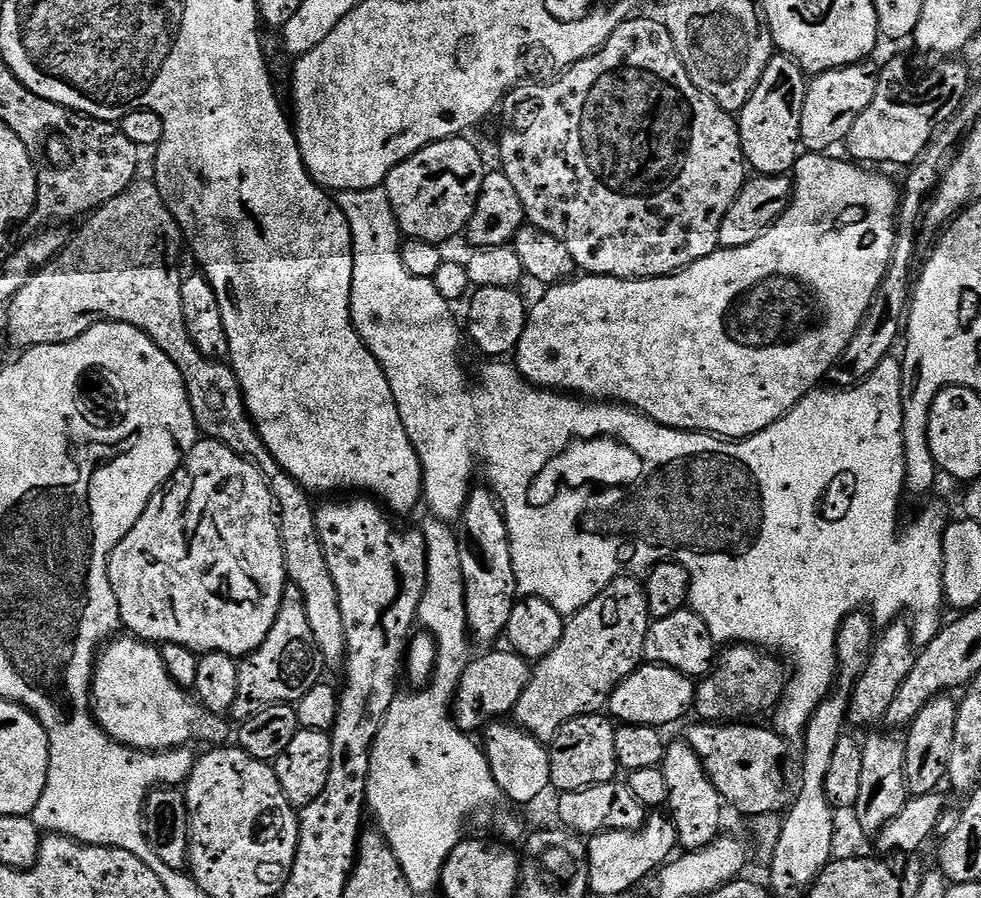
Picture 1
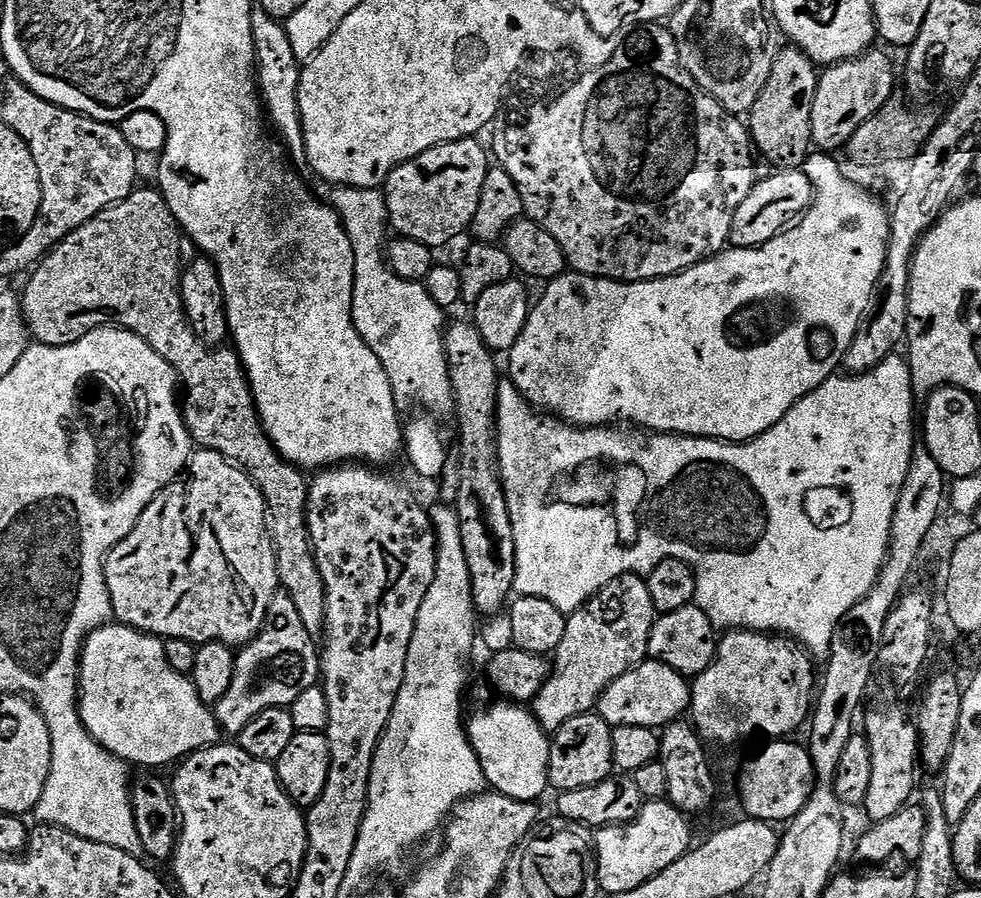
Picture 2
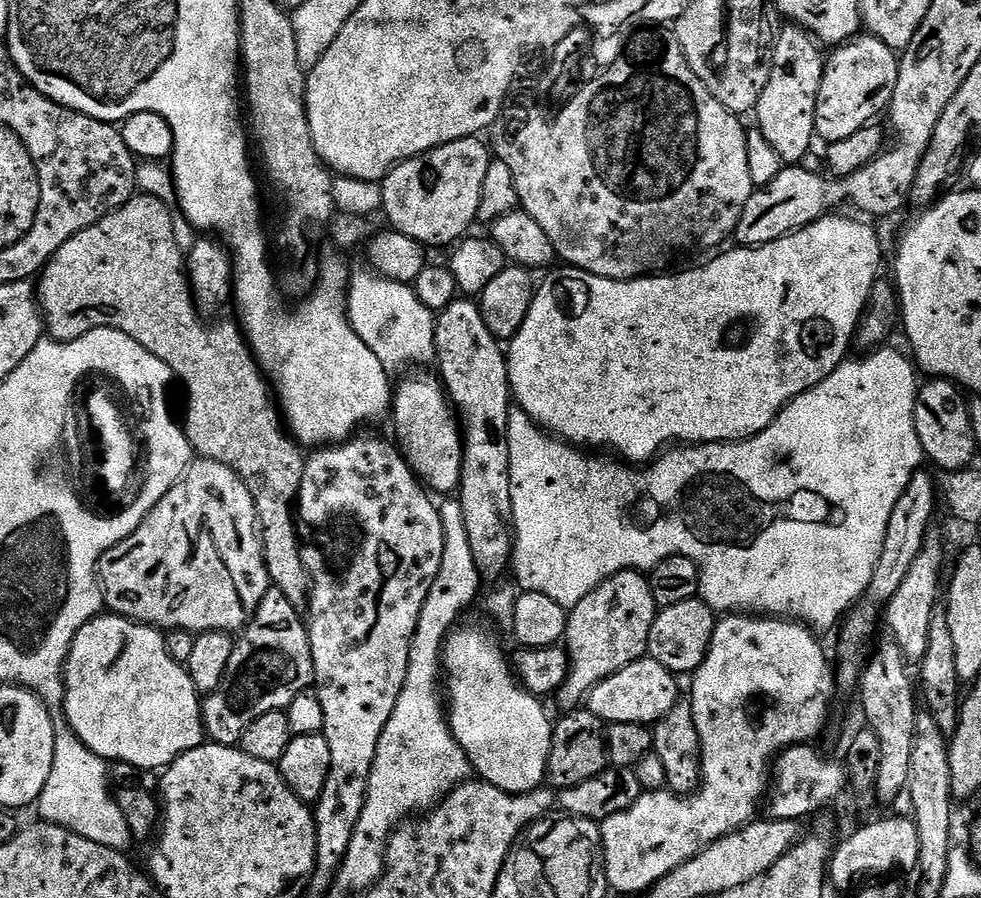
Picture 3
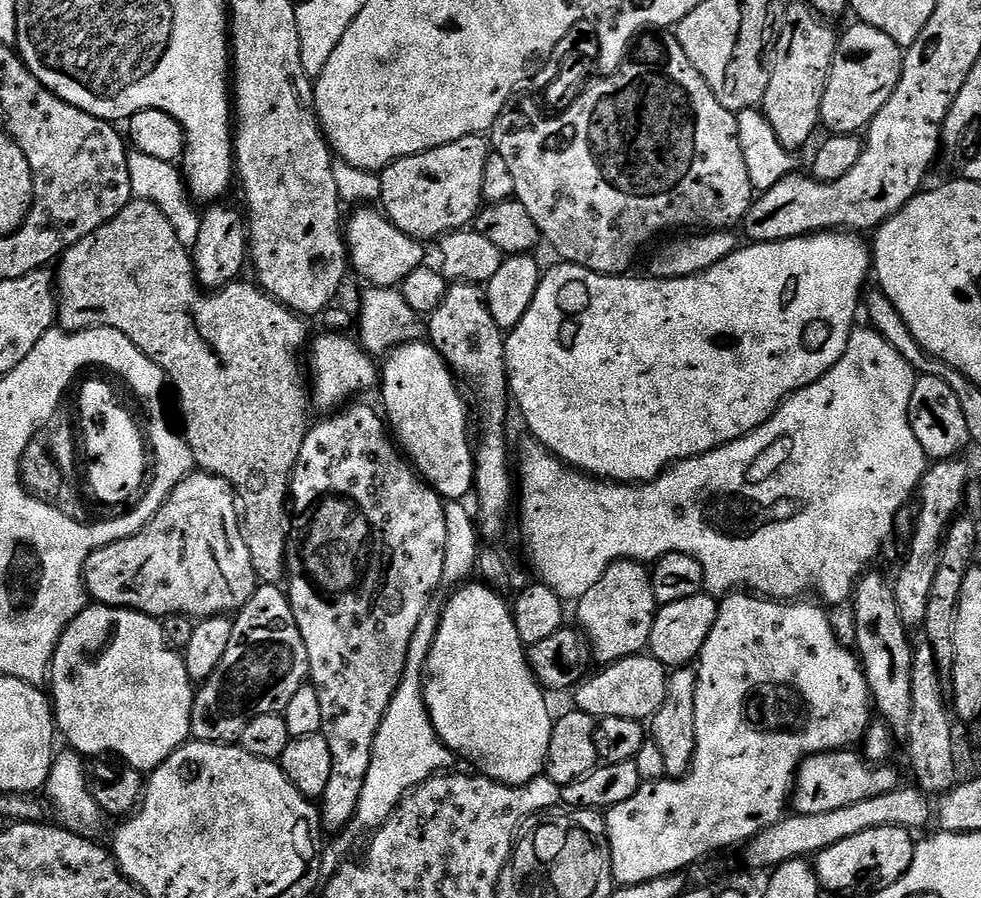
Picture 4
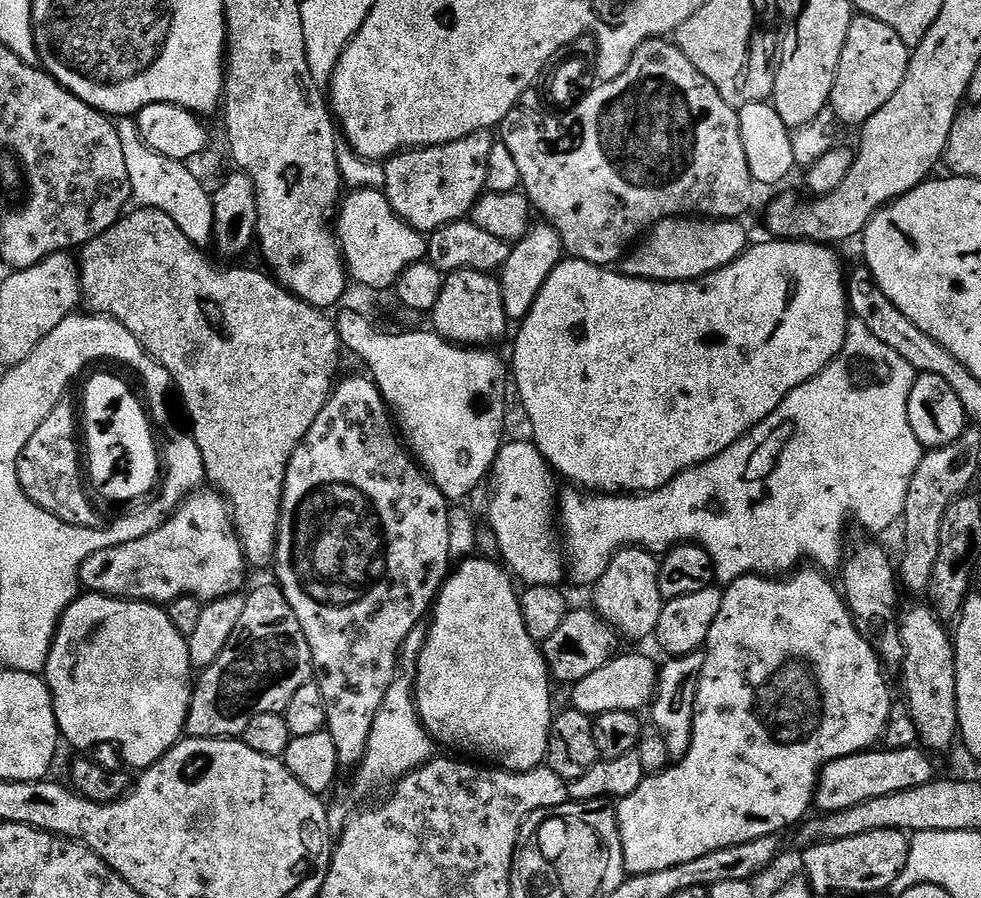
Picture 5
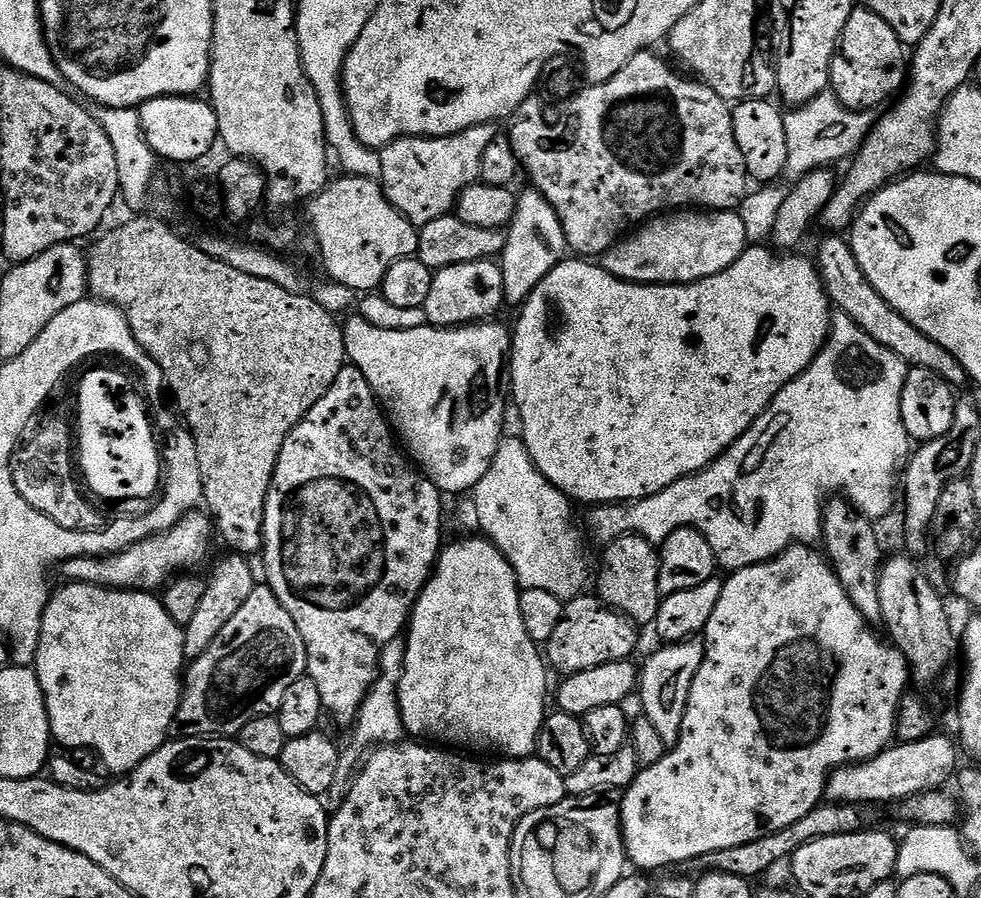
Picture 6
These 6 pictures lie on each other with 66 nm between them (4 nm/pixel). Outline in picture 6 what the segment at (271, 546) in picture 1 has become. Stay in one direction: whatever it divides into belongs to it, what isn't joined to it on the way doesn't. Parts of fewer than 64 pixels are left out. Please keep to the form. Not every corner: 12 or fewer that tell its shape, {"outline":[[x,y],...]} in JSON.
{"outline":[[203,511],[111,556],[59,565],[73,584],[155,593],[208,556]]}

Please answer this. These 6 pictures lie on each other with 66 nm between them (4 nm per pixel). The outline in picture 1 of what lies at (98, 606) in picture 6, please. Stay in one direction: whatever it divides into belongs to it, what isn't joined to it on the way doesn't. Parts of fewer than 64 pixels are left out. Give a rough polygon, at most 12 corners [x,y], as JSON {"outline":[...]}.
{"outline":[[107,641],[92,715],[111,740],[224,746],[229,721],[176,685],[157,645]]}

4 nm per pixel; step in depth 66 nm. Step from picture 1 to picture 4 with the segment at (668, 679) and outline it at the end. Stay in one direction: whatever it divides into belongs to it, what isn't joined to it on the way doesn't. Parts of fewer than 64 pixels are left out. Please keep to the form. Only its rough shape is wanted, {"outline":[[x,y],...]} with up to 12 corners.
{"outline":[[650,654],[601,667],[575,689],[597,718],[655,716],[669,673]]}

